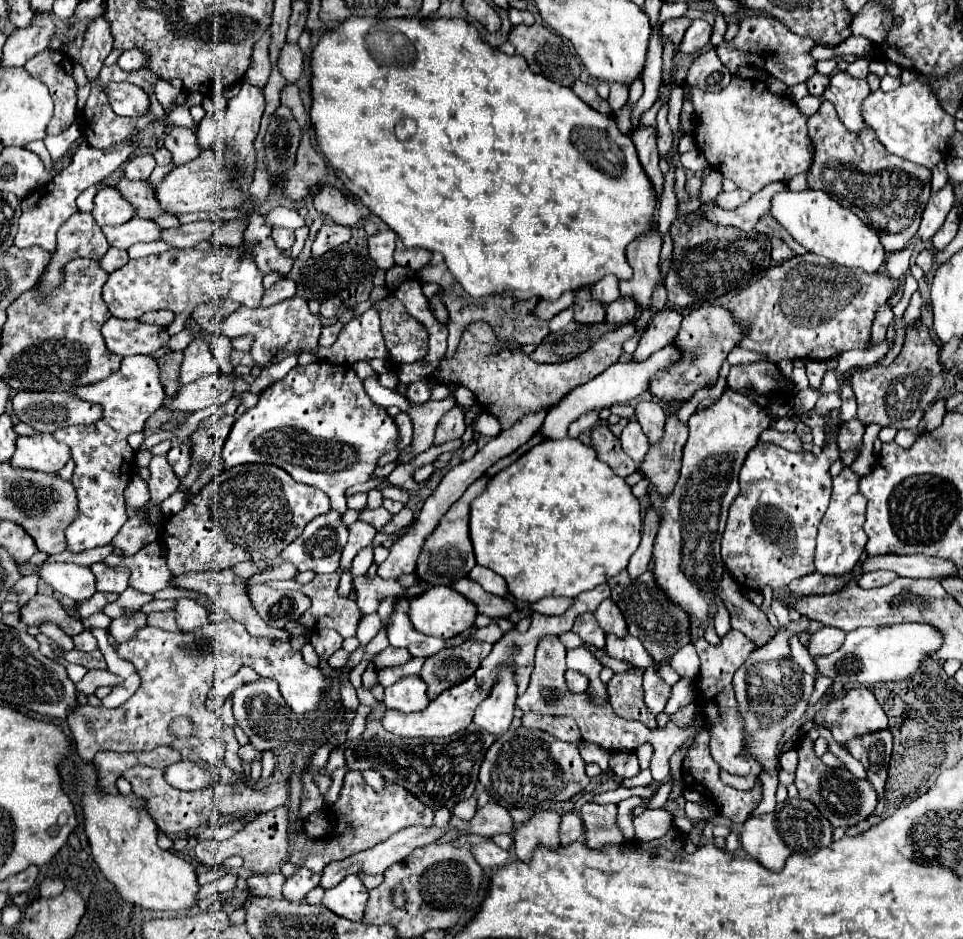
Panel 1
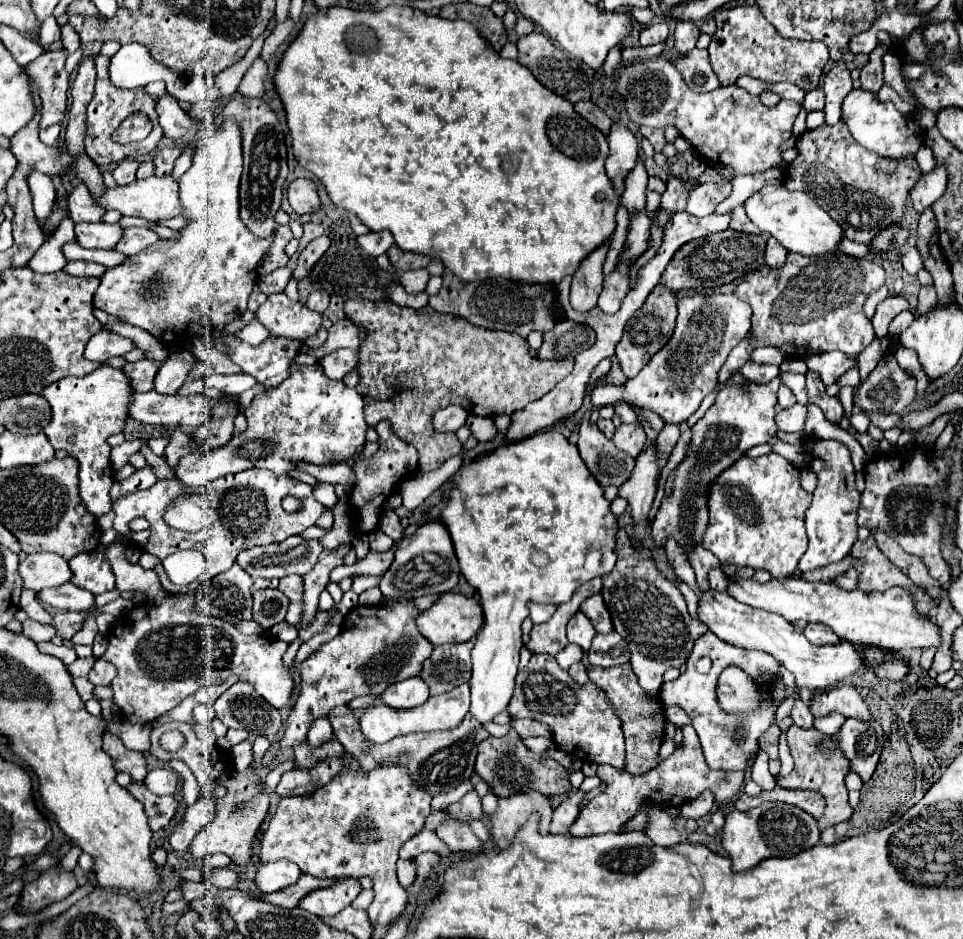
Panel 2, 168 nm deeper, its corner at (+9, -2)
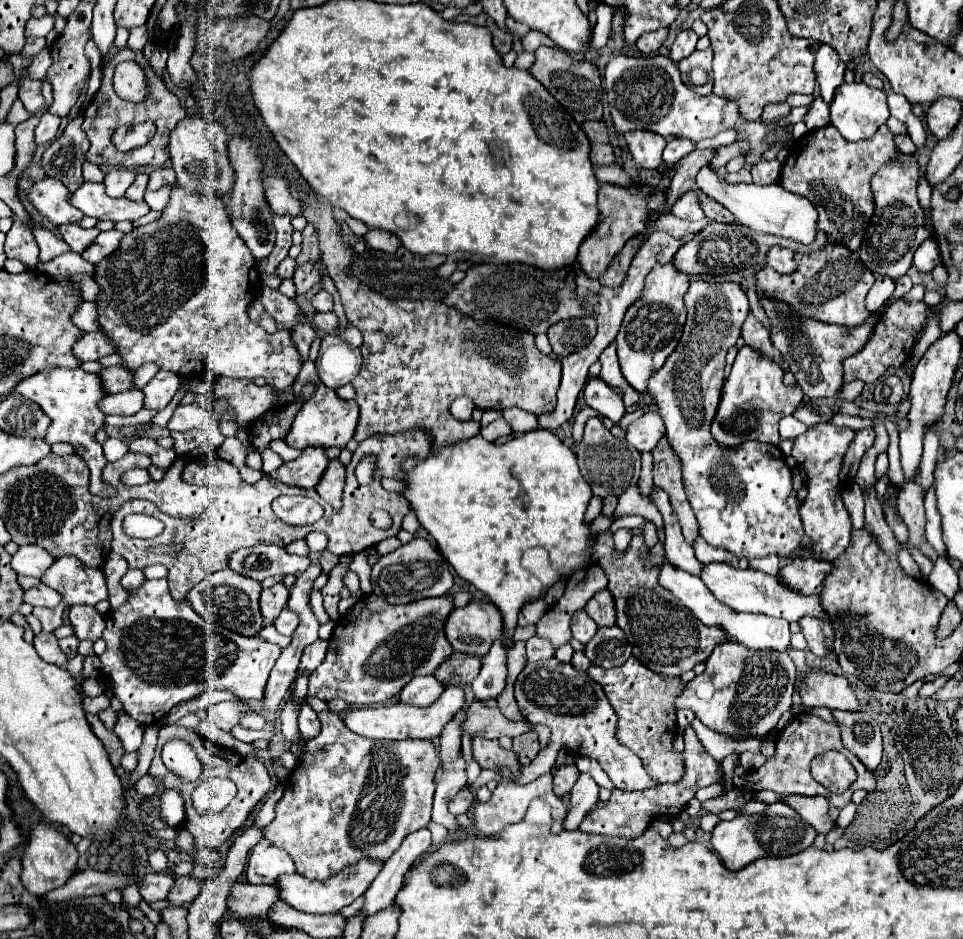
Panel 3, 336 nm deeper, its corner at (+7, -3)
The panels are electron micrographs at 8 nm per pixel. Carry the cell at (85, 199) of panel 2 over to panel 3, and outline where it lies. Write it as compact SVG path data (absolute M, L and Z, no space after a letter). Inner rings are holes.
M45 176L37 180L27 192L27 198L37 208L37 212L45 216L49 222L53 222L55 226L67 224L67 222L81 222L83 218L83 212L79 212L67 202L69 198L67 186L63 186L55 178Z

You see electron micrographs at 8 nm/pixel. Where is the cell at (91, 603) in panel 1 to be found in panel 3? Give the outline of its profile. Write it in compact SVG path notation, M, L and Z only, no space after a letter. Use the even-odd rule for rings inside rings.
M39 584L35 588L23 590L23 600L29 602L31 606L43 606L43 608L55 608L61 602L59 592L47 588L45 584Z

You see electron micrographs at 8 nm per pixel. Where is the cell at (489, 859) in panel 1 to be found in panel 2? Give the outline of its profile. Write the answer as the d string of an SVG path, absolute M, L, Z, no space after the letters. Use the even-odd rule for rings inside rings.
M447 819L437 829L437 835L451 847L453 853L477 853L483 847L483 843L477 839L477 835L471 831L471 827L461 821Z

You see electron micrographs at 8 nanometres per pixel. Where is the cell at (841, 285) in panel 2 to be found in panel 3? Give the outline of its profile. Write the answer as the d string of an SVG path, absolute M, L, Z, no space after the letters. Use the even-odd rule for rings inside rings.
M825 244L811 254L797 254L797 270L793 274L777 274L775 270L761 270L757 274L757 294L779 298L791 308L803 308L803 314L813 316L825 324L859 326L871 314L865 308L865 296L875 282L875 276L863 266L859 254L843 244Z

